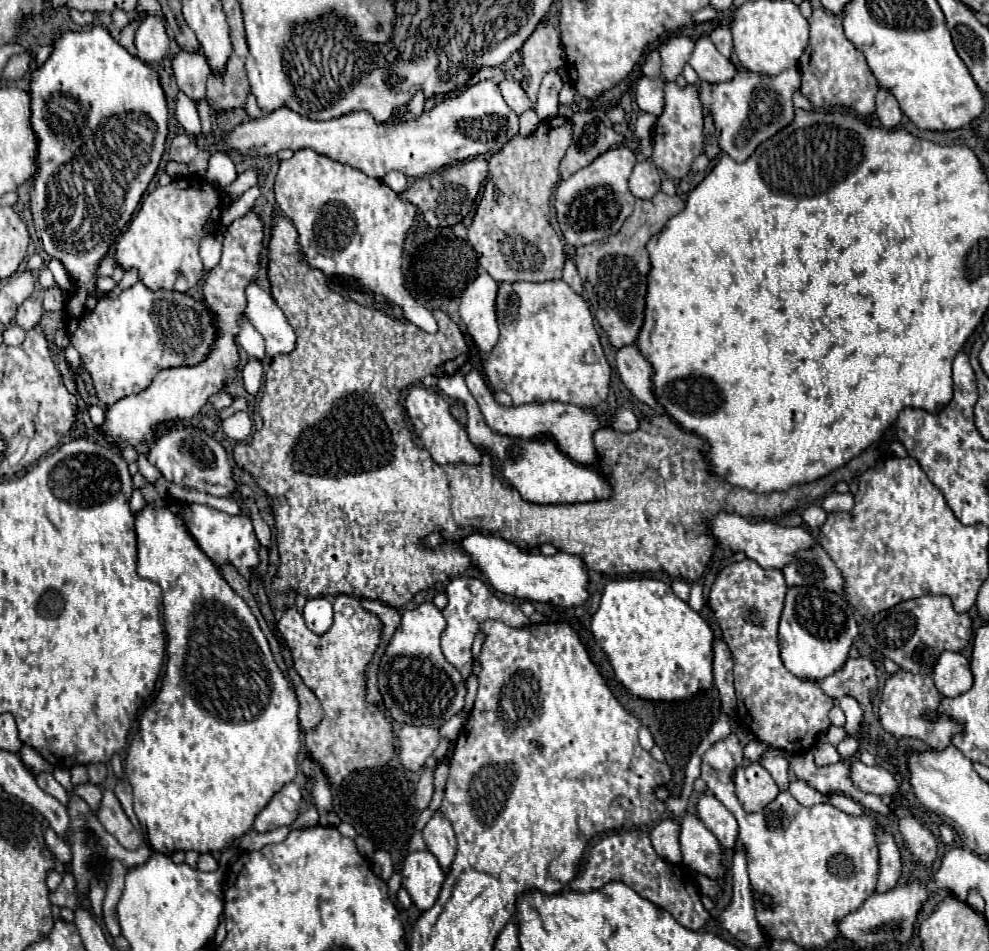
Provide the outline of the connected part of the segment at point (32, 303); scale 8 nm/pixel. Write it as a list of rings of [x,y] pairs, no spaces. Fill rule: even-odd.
[[[27,298],[27,300],[19,306],[15,318],[17,318],[17,324],[19,324],[21,328],[31,330],[31,328],[35,328],[35,326],[39,324],[41,314],[43,314],[43,304],[41,304],[39,300],[35,300],[35,298]]]

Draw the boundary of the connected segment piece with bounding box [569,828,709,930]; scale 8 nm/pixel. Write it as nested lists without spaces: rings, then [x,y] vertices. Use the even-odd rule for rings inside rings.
[[[635,828],[627,832],[621,830],[617,834],[611,834],[599,840],[595,846],[591,846],[587,852],[583,870],[571,880],[569,890],[593,892],[593,890],[601,890],[605,884],[613,880],[627,884],[641,898],[669,912],[687,930],[701,930],[709,920],[709,912],[701,904],[699,888],[695,884],[691,870],[685,864],[667,864],[665,860],[661,860],[651,846],[647,828]]]

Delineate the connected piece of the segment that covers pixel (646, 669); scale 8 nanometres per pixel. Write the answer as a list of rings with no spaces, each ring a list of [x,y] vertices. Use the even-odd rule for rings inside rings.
[[[621,578],[605,586],[599,610],[591,620],[591,634],[609,656],[615,678],[635,696],[645,700],[683,700],[713,684],[713,632],[687,602],[677,598],[669,584],[653,578]],[[665,652],[673,652],[671,660]]]

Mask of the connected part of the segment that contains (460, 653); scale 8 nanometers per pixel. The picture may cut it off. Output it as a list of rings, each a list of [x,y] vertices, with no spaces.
[[[461,576],[461,578],[453,578],[445,590],[447,594],[447,606],[443,608],[443,616],[447,620],[447,626],[441,634],[441,650],[443,650],[443,656],[445,660],[455,666],[461,676],[469,676],[471,674],[471,664],[473,664],[473,658],[471,658],[471,644],[475,640],[475,634],[479,630],[479,624],[483,620],[501,620],[509,626],[523,626],[525,624],[525,614],[519,610],[517,604],[511,602],[501,602],[497,596],[493,596],[493,592],[489,590],[489,586],[485,582],[481,582],[479,578],[467,578],[467,576]]]

